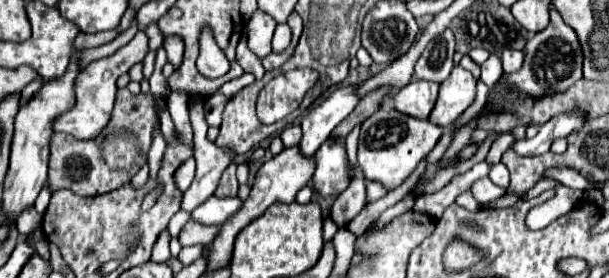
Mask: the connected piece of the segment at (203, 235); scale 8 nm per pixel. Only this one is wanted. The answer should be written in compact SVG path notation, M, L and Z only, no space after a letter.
M190 219L190 221L182 227L182 231L180 231L180 235L178 235L178 241L180 241L182 247L190 247L190 245L210 247L212 241L216 239L218 231L220 231L220 225L206 227L206 225L200 225L200 223L196 223L194 219Z

